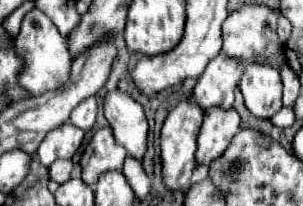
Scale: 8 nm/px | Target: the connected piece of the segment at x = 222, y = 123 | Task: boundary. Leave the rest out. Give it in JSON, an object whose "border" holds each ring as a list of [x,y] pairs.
{"border":[[[214,107],[214,111],[206,111],[204,123],[198,133],[198,151],[196,151],[196,165],[210,165],[212,159],[218,159],[226,147],[230,145],[230,139],[240,129],[240,115],[230,109],[222,111]]]}

